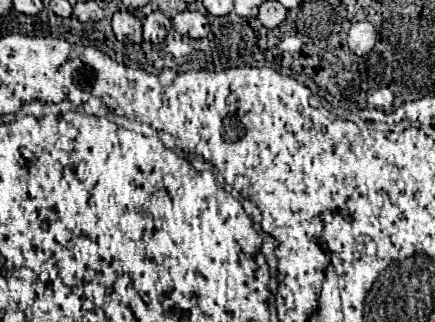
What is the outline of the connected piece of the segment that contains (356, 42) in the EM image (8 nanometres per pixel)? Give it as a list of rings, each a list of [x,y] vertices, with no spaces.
[[[354,22],[348,32],[348,46],[356,56],[368,54],[376,44],[376,30],[370,22]]]

